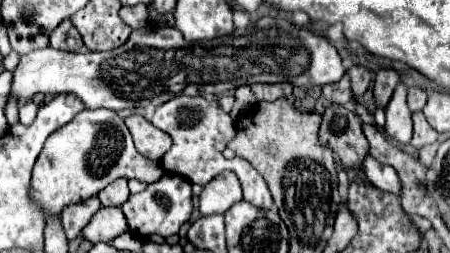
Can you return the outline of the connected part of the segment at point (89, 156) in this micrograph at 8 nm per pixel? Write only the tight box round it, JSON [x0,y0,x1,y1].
[31,109,163,215]

